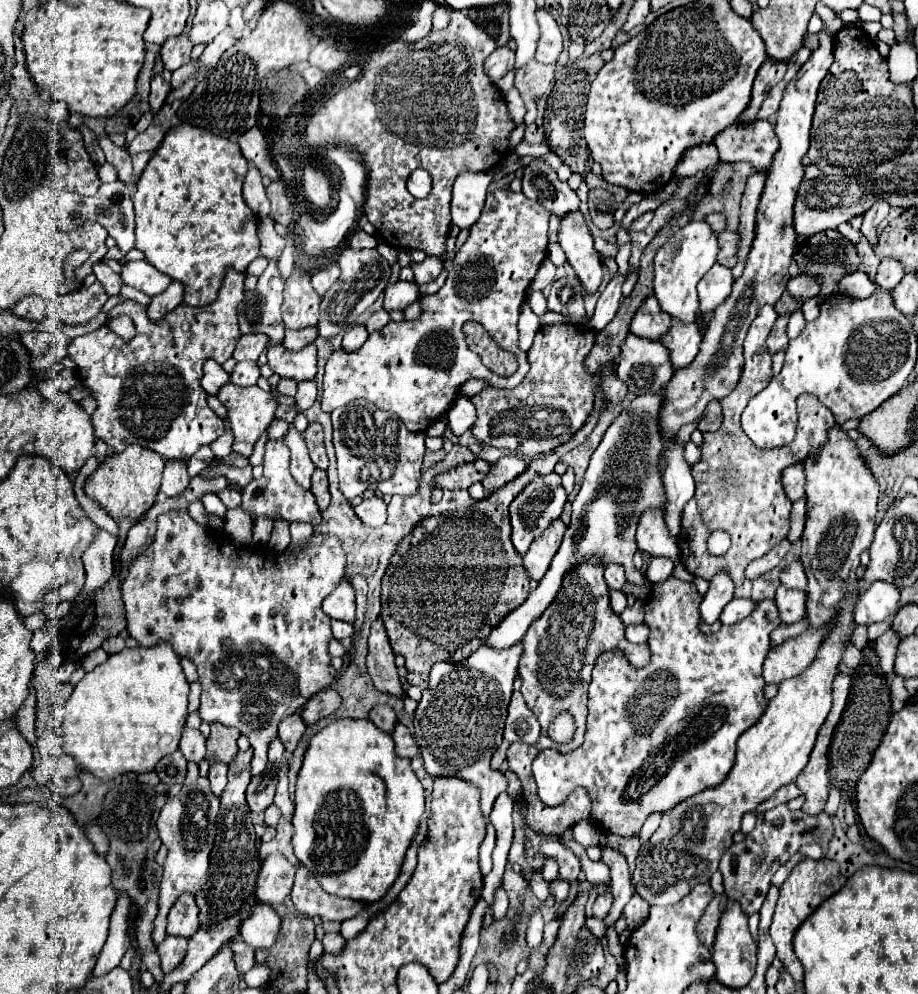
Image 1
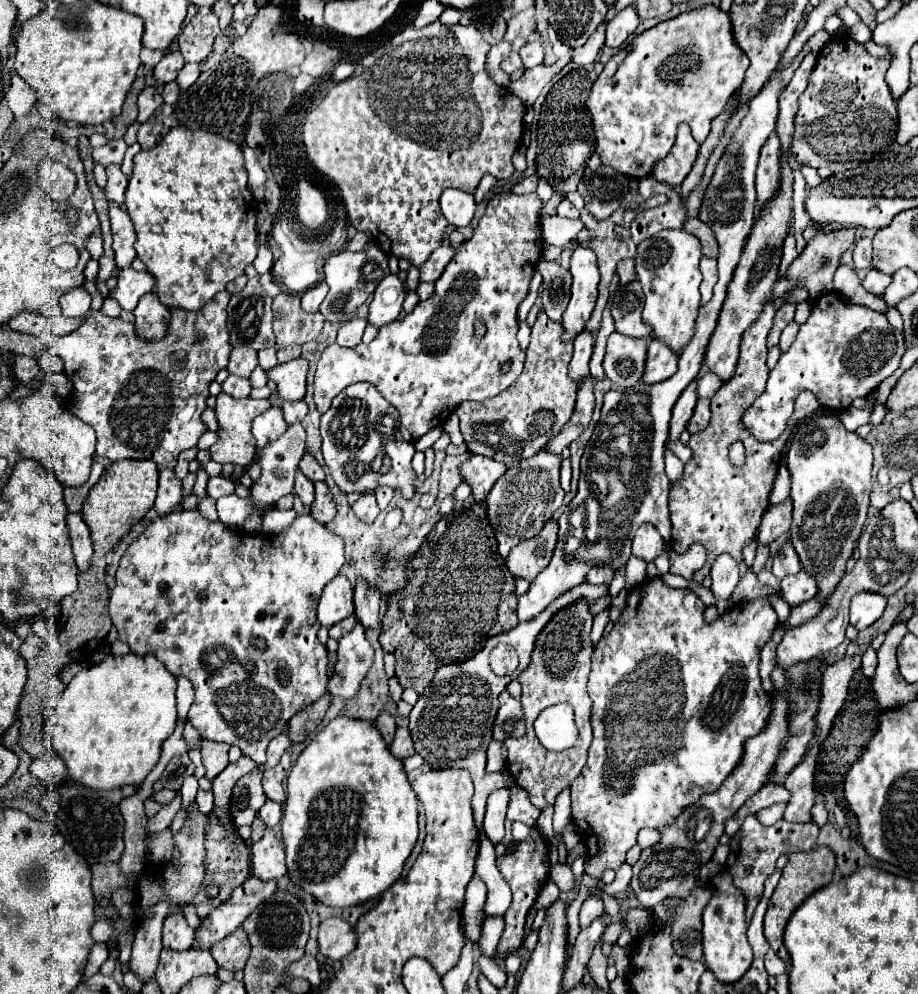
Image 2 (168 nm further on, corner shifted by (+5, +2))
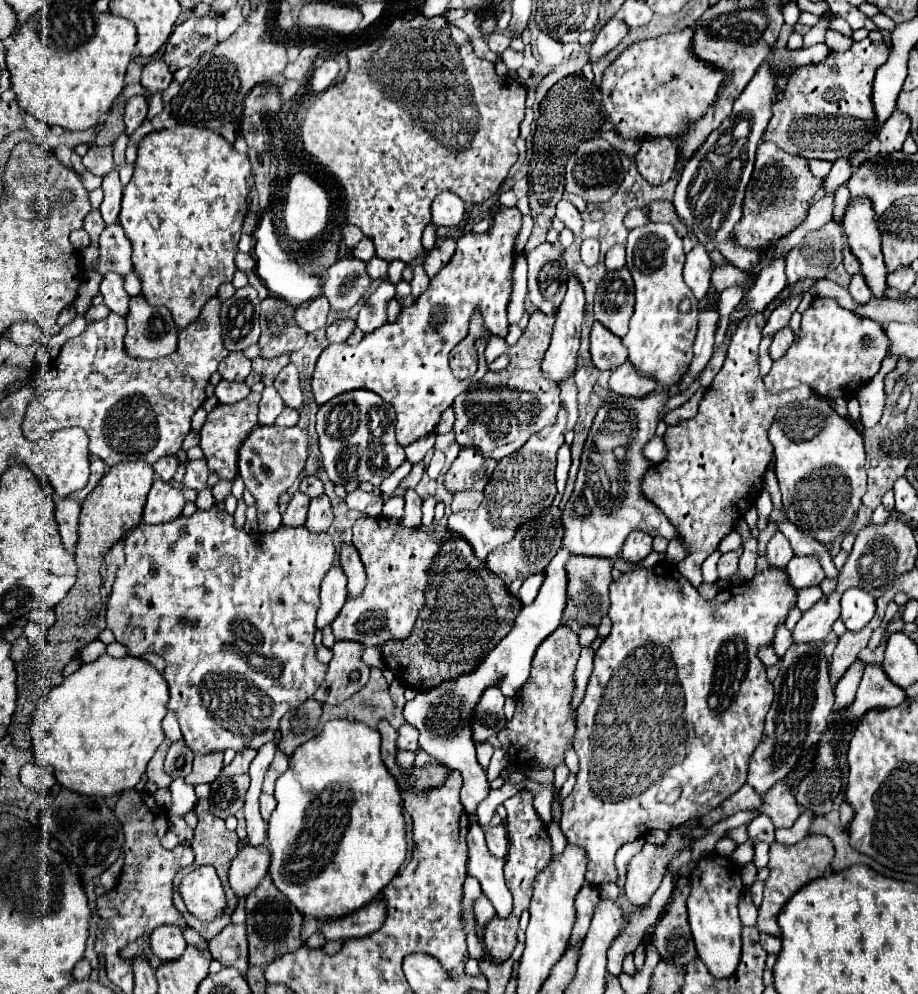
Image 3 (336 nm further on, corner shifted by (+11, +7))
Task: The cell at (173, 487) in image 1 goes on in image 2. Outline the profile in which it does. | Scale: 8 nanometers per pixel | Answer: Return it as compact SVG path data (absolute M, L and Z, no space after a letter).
M163 468L159 474L159 490L157 490L157 500L155 500L155 512L159 516L171 514L177 510L181 504L183 494L181 494L181 480L173 474L173 470Z

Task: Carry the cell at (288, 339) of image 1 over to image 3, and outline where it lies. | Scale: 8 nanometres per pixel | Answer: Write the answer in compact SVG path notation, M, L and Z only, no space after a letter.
M279 355L279 357L273 357L273 359L263 359L263 357L257 357L253 359L253 371L261 377L263 385L271 385L273 379L277 377L277 373L289 363L289 355Z

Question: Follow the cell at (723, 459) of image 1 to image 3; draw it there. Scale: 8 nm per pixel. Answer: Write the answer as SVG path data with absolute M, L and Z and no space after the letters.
M763 313L741 319L731 339L725 365L705 391L697 417L667 427L663 439L669 455L663 463L649 469L643 479L643 493L677 529L677 537L687 551L687 557L677 563L677 569L695 587L703 583L701 563L717 551L721 539L733 531L735 523L755 505L763 491L763 475L773 459L773 445L767 435L777 409L787 403L805 401L813 395L805 384L777 397L765 393L757 365L763 325Z

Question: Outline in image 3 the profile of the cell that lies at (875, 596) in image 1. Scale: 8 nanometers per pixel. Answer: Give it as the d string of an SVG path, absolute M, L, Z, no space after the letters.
M851 587L841 597L841 619L849 631L861 631L875 615L875 597Z

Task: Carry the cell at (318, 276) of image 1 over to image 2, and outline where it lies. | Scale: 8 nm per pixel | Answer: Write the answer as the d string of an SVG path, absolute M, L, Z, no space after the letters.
M319 282L319 286L307 290L307 292L301 296L301 306L303 306L303 310L305 310L305 312L319 312L319 306L321 306L321 302L325 300L327 292L329 292L329 288L327 288L325 282Z

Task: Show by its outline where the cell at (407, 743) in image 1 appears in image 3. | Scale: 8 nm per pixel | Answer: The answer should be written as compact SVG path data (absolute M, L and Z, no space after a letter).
M401 725L397 731L397 749L409 749L417 751L417 731L411 725Z

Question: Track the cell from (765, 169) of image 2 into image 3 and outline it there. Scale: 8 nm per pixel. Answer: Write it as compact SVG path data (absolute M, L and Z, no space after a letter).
M761 141L757 147L757 161L749 189L745 193L745 211L741 225L737 225L735 241L743 247L761 247L769 241L785 237L805 217L813 195L821 187L821 179L813 177L803 157L791 157L771 141Z

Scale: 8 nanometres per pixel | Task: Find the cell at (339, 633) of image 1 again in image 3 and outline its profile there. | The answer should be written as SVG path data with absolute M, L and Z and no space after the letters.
M361 517L353 525L353 545L367 571L367 593L349 599L331 623L335 639L359 641L363 645L381 645L389 639L405 639L425 599L427 569L439 551L439 543L421 529L409 529L401 523L389 523L385 517Z

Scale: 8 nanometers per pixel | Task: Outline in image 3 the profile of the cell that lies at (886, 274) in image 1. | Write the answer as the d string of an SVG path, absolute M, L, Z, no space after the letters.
M857 273L857 275L851 279L849 293L851 293L853 299L859 301L859 303L867 303L867 301L873 297L873 293L869 291L869 285L867 285L867 281L865 281L865 277L863 277L861 273Z

